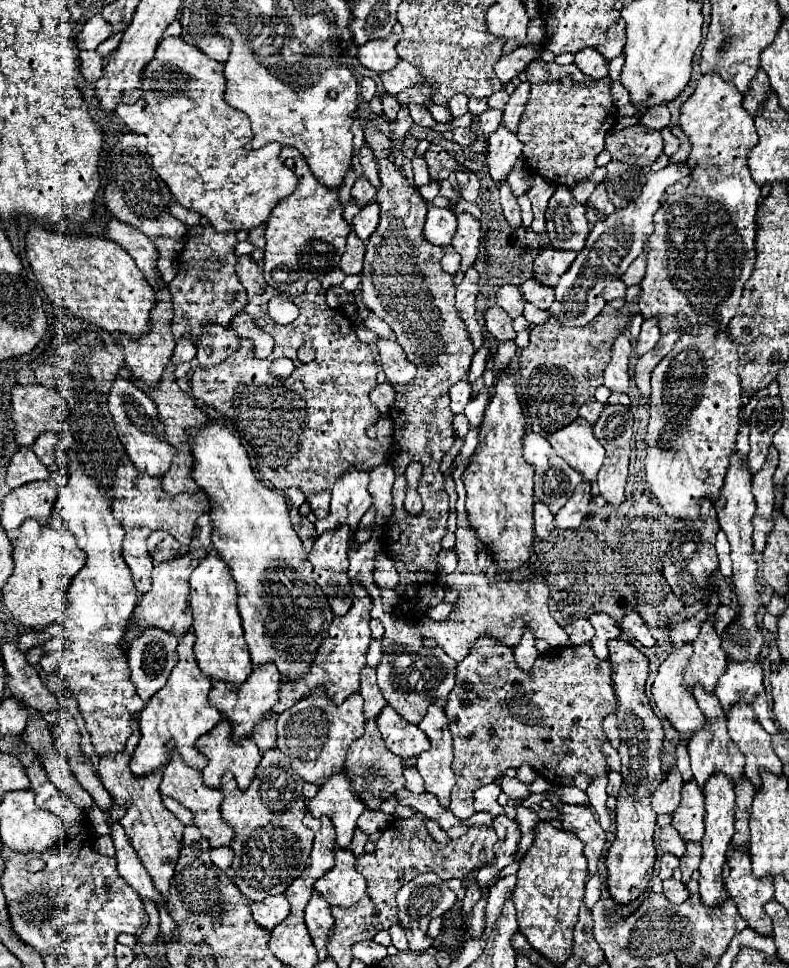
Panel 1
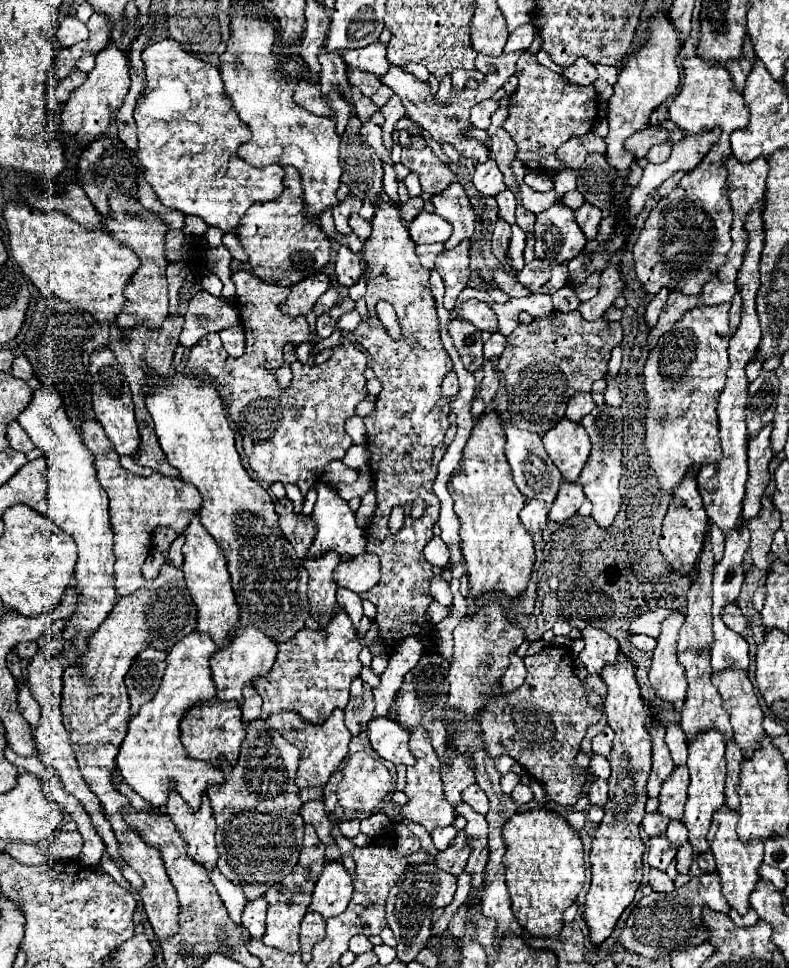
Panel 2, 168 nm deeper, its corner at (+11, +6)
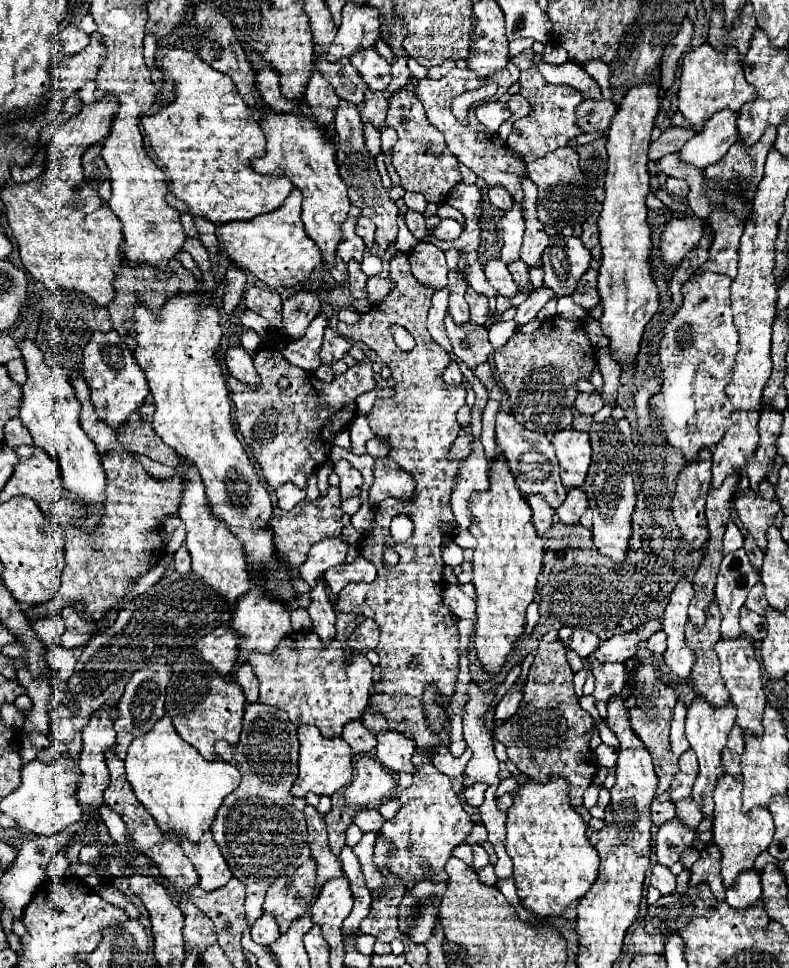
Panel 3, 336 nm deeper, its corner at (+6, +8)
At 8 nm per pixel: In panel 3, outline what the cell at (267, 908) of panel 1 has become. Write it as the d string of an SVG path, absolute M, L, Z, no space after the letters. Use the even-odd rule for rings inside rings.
M263 914L263 916L253 924L251 936L253 936L253 940L255 940L257 944L271 946L271 944L281 936L281 932L279 932L277 922L273 922L271 914Z

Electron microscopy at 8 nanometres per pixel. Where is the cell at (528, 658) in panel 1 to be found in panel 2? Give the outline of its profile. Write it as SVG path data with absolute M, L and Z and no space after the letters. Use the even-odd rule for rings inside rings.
M512 652L510 654L510 664L508 664L508 668L506 668L504 676L502 676L502 690L504 692L512 692L514 688L522 686L524 678L526 678L524 662L522 662L522 658L516 652Z

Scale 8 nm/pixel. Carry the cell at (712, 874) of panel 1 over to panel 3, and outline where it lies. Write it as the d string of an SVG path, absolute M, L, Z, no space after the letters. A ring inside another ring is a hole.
M695 696L695 700L687 708L685 736L687 736L691 748L697 752L697 758L699 758L699 776L693 784L693 800L703 810L703 816L713 814L713 790L715 790L715 782L717 782L719 774L723 774L719 752L727 744L727 734L729 734L731 726L735 724L735 716L737 716L737 710L735 710L733 702L727 702L725 706L715 706L701 696Z

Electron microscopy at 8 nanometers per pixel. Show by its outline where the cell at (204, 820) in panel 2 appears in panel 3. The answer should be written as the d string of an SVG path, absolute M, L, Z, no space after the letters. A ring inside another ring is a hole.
M211 832L203 834L203 838L195 846L187 846L187 842L181 842L181 848L183 848L185 856L193 862L193 866L199 874L199 886L205 892L219 890L233 878L225 858L221 856L219 848L215 846Z

